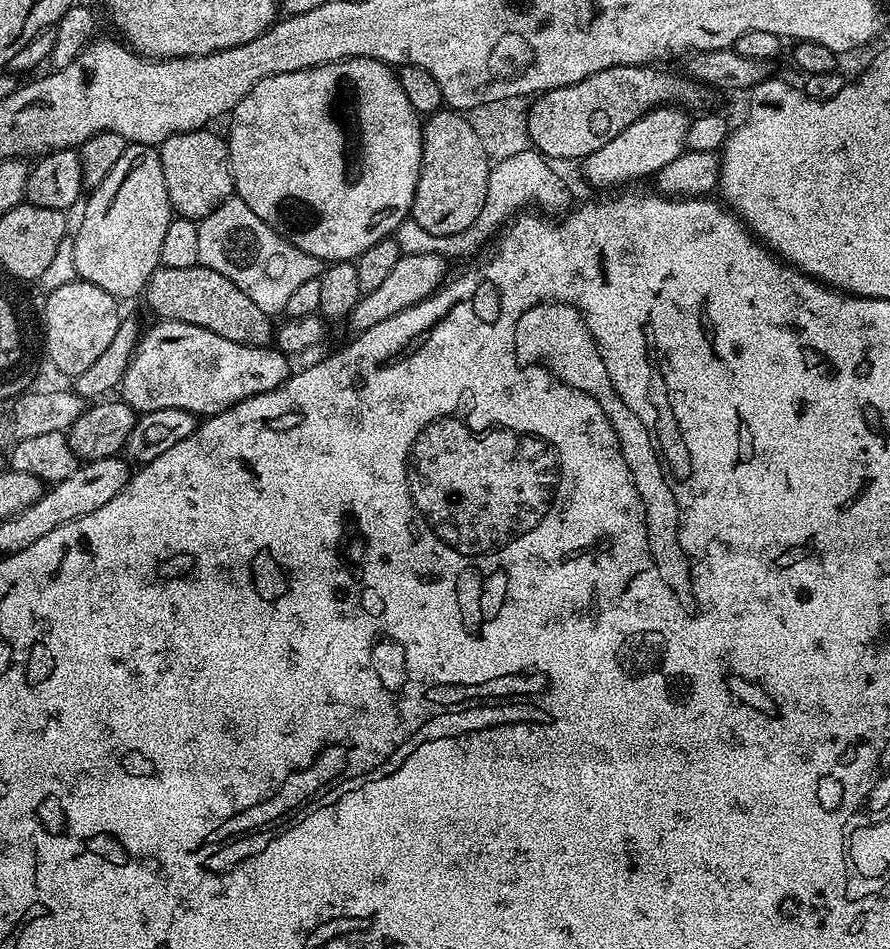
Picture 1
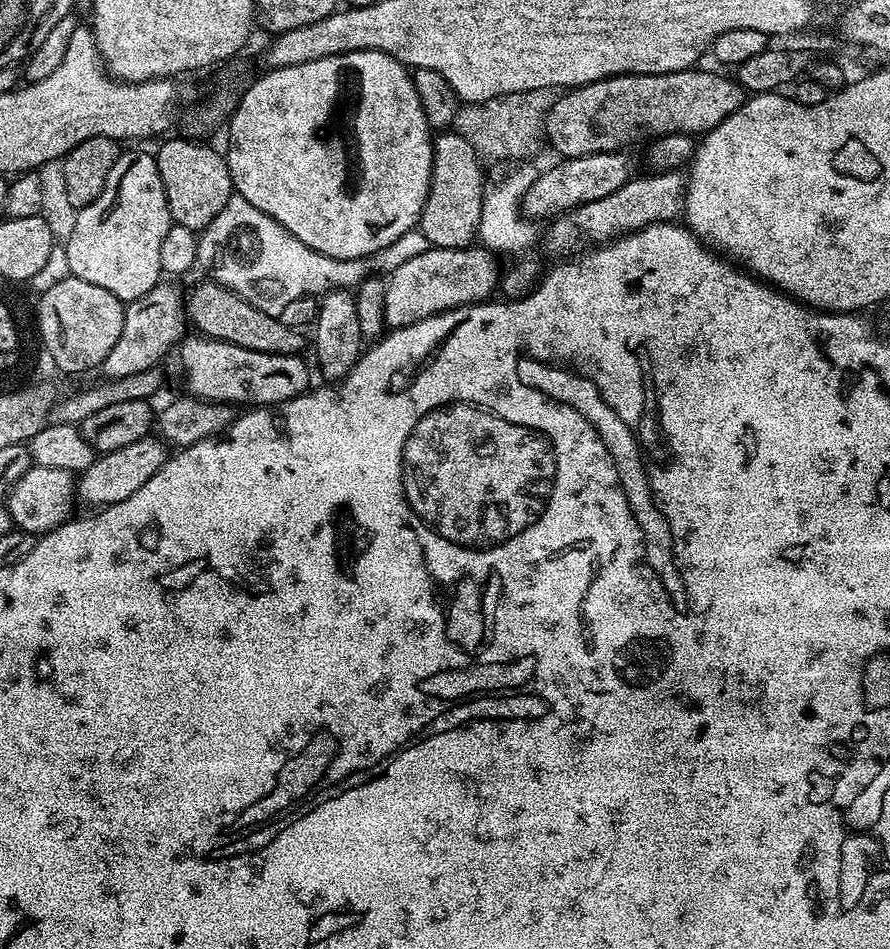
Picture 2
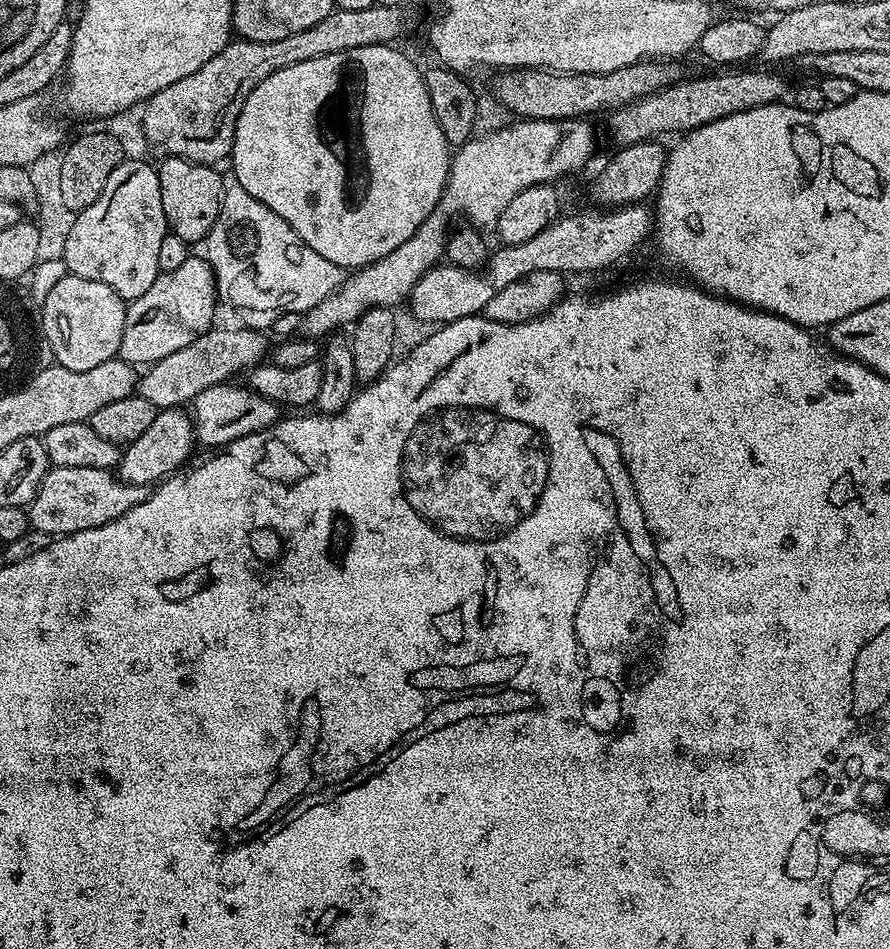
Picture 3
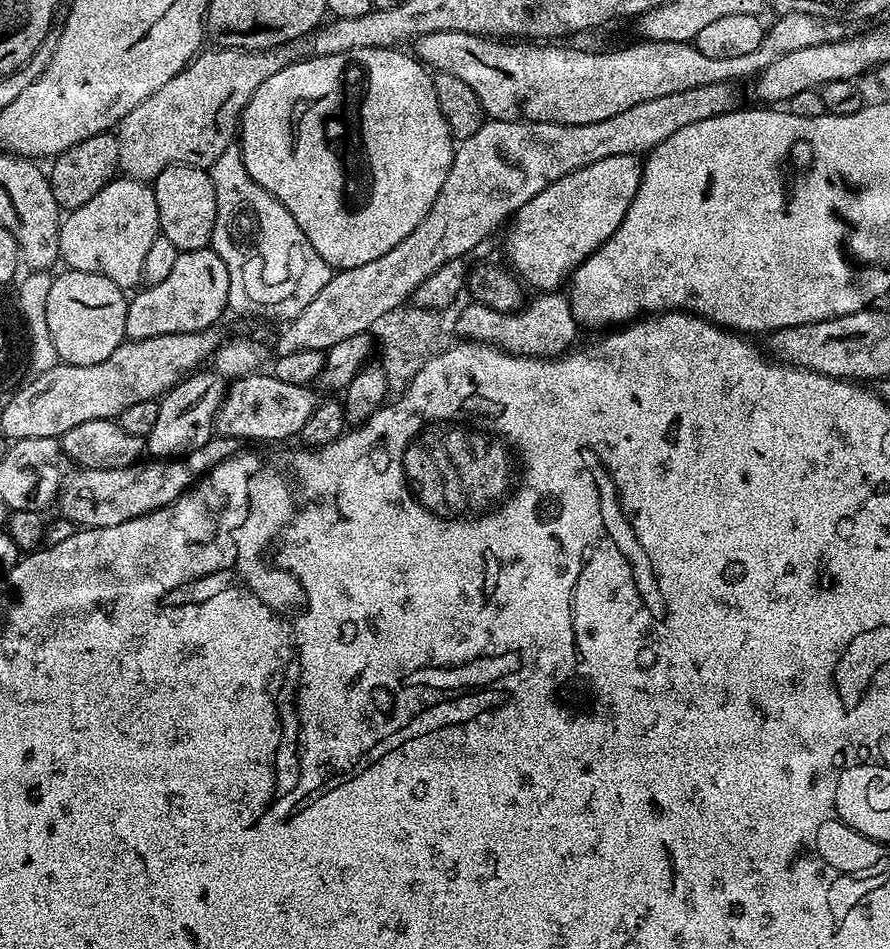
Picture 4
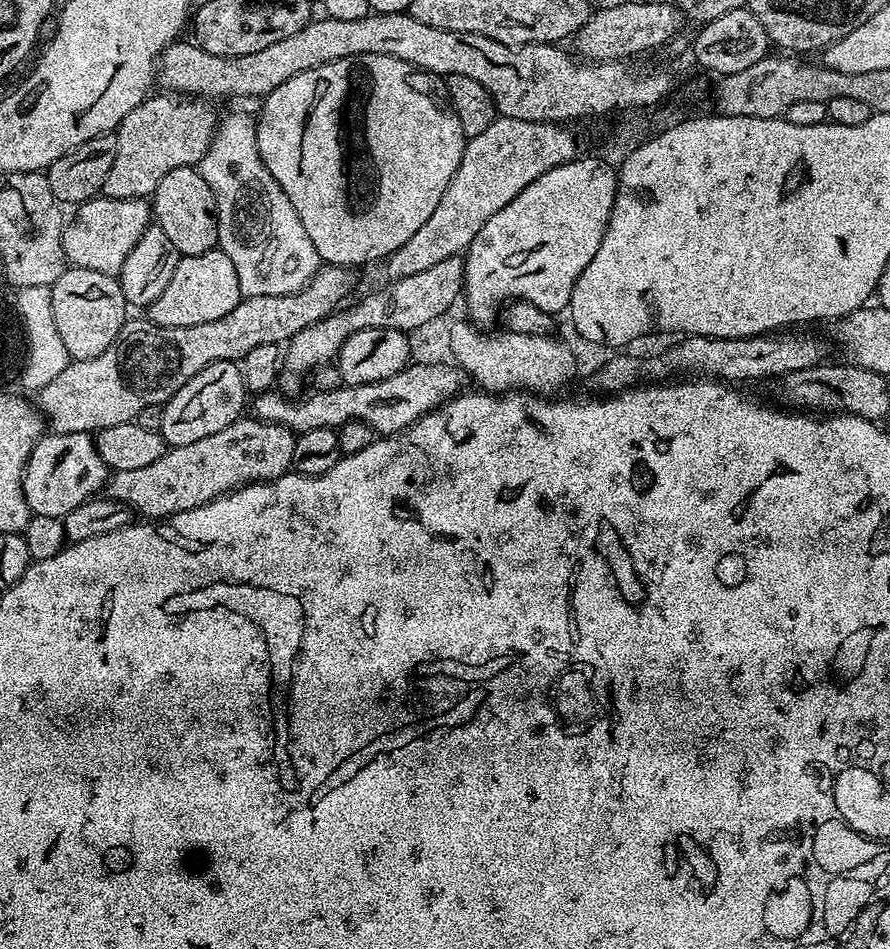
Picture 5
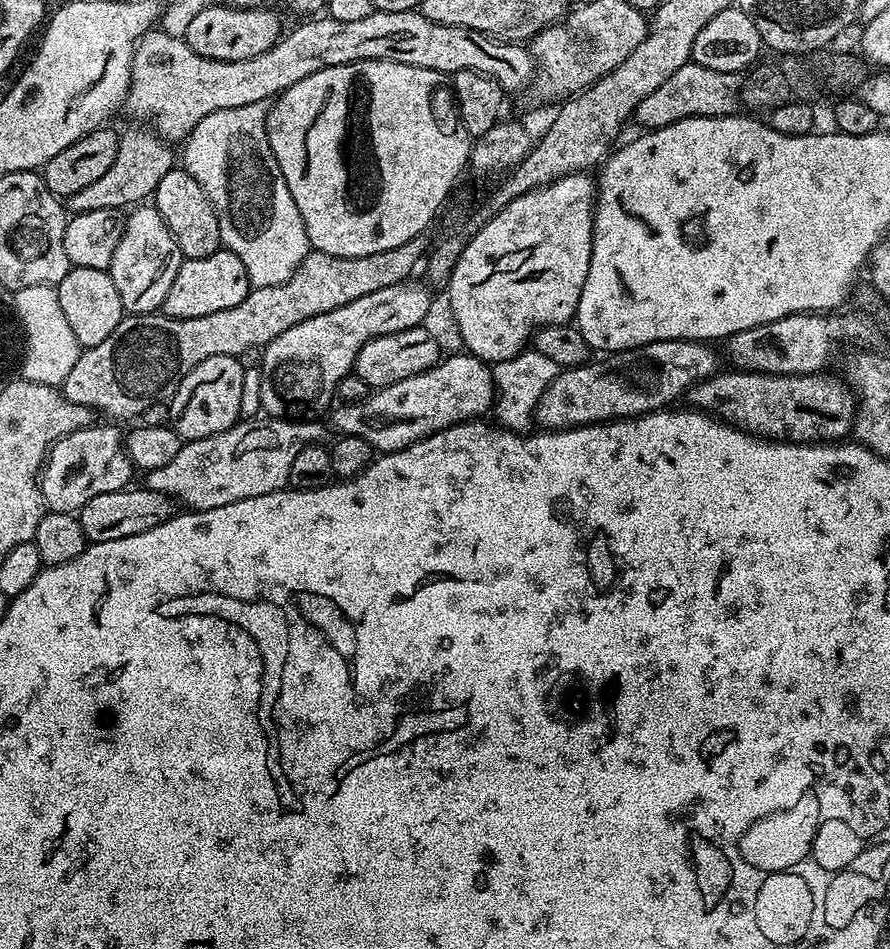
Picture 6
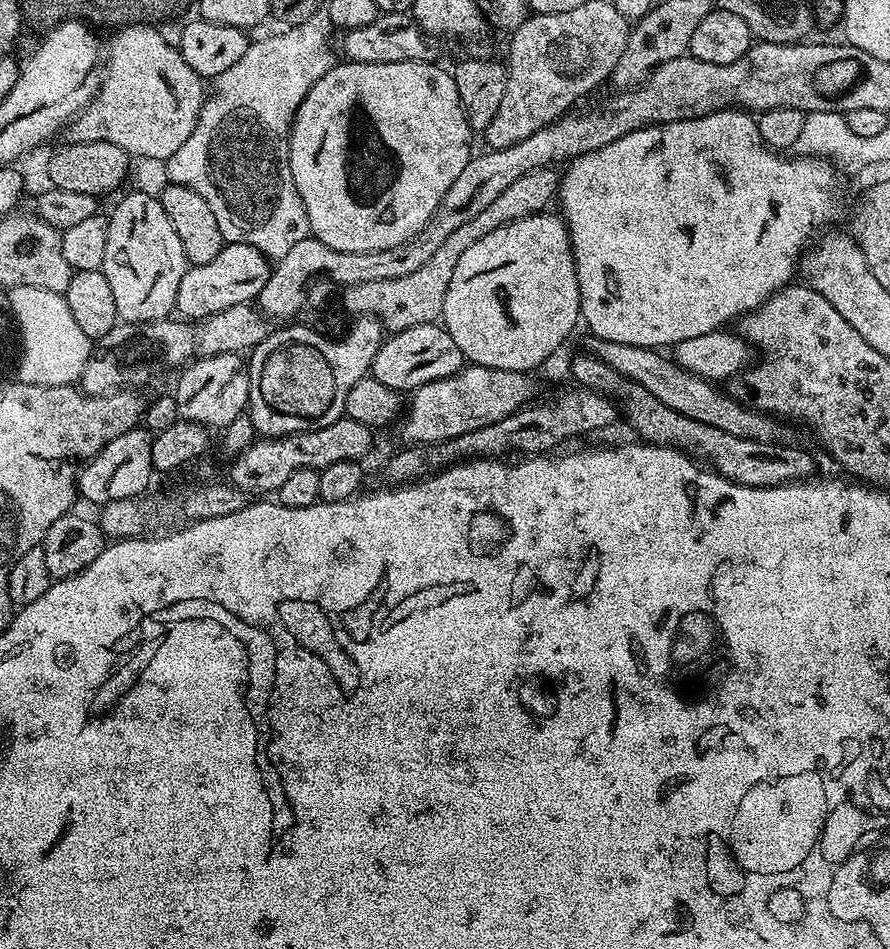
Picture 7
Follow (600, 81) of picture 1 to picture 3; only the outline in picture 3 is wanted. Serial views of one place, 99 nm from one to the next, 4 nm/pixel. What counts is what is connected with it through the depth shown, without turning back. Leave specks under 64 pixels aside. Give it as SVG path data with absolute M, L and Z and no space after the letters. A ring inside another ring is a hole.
M724 70L721 76L700 76L697 80L685 78L668 88L663 88L661 92L651 92L648 96L640 100L633 101L632 104L625 105L624 108L617 108L607 117L608 128L612 131L612 136L617 140L617 145L637 144L643 140L650 140L659 137L659 132L676 132L683 134L693 132L696 128L706 126L718 118L726 118L730 114L738 114L746 110L761 108L767 104L775 104L781 99L784 92L784 80L776 72L736 72L740 70Z

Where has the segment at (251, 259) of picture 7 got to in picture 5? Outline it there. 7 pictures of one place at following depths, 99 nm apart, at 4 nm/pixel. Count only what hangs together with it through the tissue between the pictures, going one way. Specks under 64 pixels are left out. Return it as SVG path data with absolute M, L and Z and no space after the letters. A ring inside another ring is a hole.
M219 247L211 248L206 254L181 256L174 266L174 274L170 274L170 282L166 282L166 290L154 298L154 302L147 305L146 316L158 326L202 326L202 322L214 322L222 318L222 314L230 314L234 306L238 306L242 299L238 270L234 270L234 262Z

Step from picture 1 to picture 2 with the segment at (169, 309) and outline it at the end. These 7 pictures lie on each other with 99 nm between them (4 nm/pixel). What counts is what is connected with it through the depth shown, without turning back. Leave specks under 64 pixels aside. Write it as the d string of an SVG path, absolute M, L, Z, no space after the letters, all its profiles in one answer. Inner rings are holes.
M204 278L201 284L187 289L184 311L189 325L192 324L199 335L209 340L225 340L228 344L237 344L246 350L258 350L266 354L299 356L305 350L305 333L298 328L291 328L280 321L279 316L266 314L249 300L244 300L229 288L223 288L211 278Z

